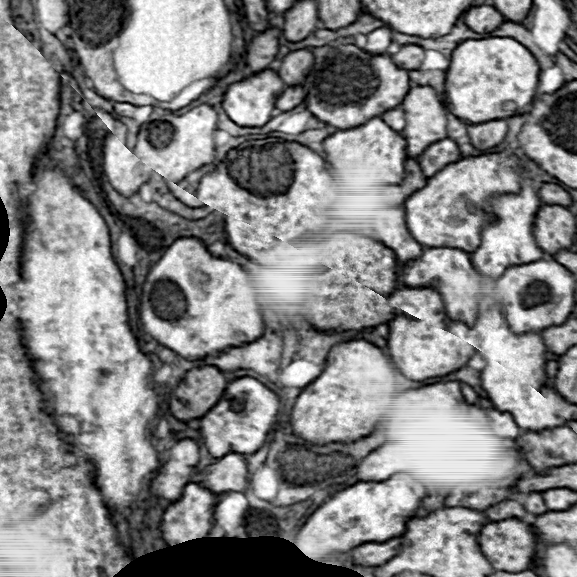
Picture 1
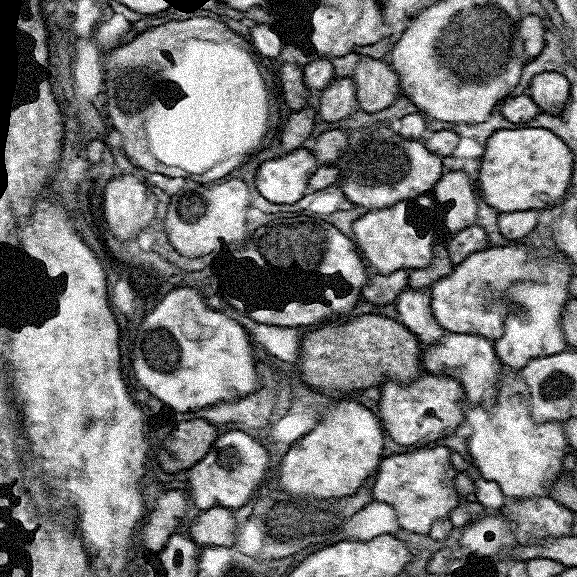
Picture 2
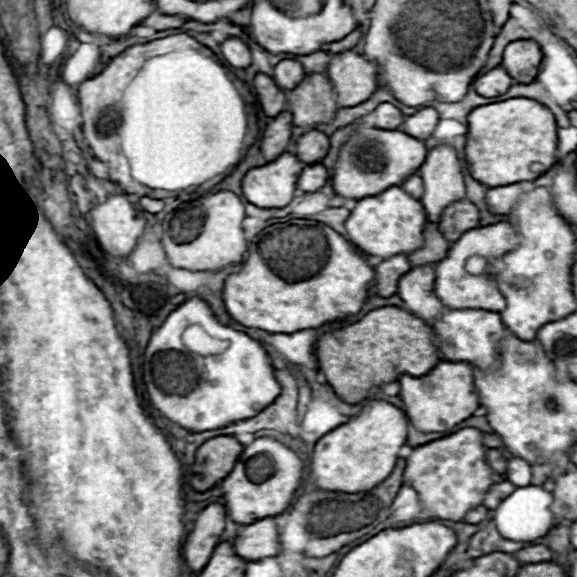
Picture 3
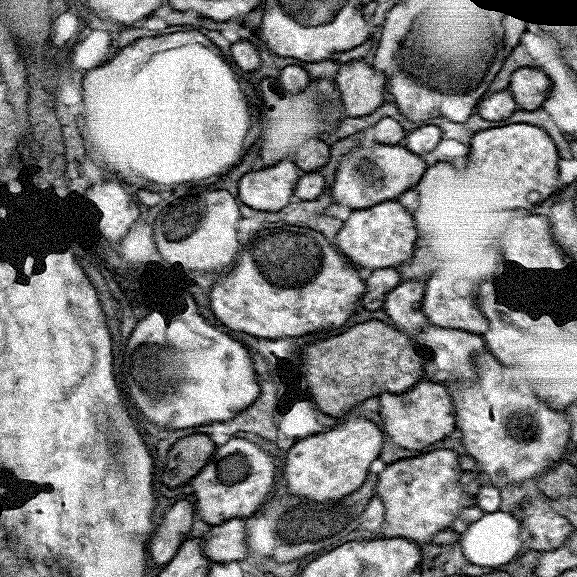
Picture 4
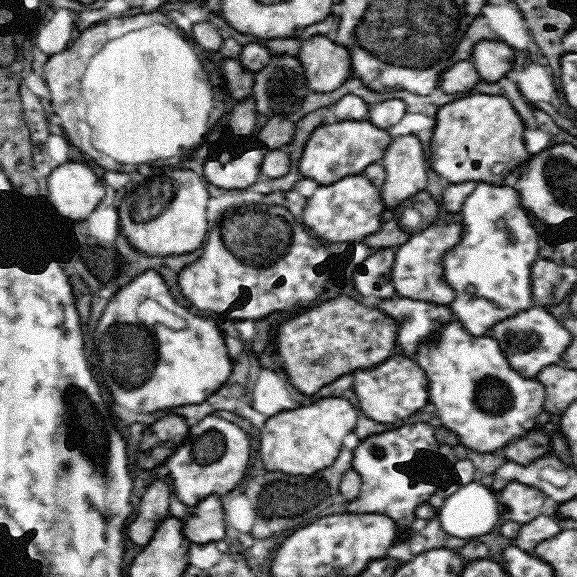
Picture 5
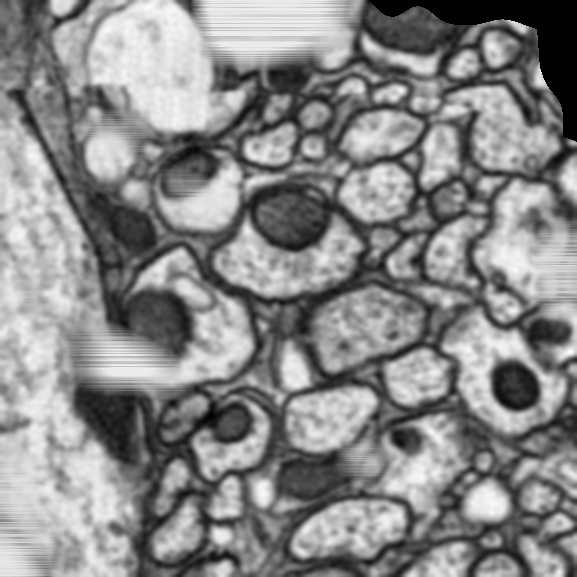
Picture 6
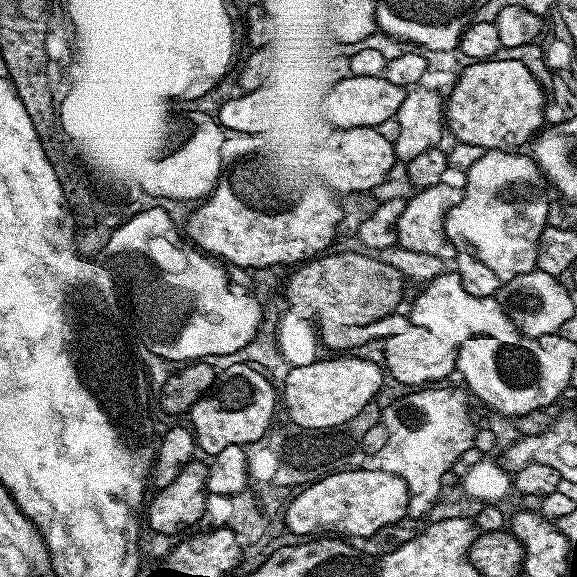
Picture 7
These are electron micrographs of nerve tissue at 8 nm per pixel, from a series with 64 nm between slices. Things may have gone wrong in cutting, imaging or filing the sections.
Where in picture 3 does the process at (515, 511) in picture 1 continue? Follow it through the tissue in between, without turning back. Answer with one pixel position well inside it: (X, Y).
(539, 554)

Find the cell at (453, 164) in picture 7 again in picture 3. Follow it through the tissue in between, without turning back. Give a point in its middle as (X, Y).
(502, 200)

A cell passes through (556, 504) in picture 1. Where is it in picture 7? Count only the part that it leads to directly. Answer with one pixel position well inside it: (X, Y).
(557, 505)

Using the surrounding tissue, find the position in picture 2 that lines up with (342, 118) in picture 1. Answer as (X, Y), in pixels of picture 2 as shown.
(373, 200)

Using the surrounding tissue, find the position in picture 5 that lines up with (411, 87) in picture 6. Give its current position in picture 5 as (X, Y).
(408, 103)

